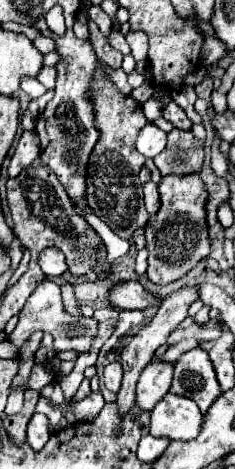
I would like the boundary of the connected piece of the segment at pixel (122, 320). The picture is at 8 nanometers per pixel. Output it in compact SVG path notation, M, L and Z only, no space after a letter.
M125 309L119 311L119 325L117 325L117 329L115 329L111 337L102 346L96 366L106 364L106 355L110 352L112 346L118 342L118 339L125 335L125 331L129 331L131 327L137 327L137 325L141 325L145 321L147 319L145 319L143 311L125 311Z

